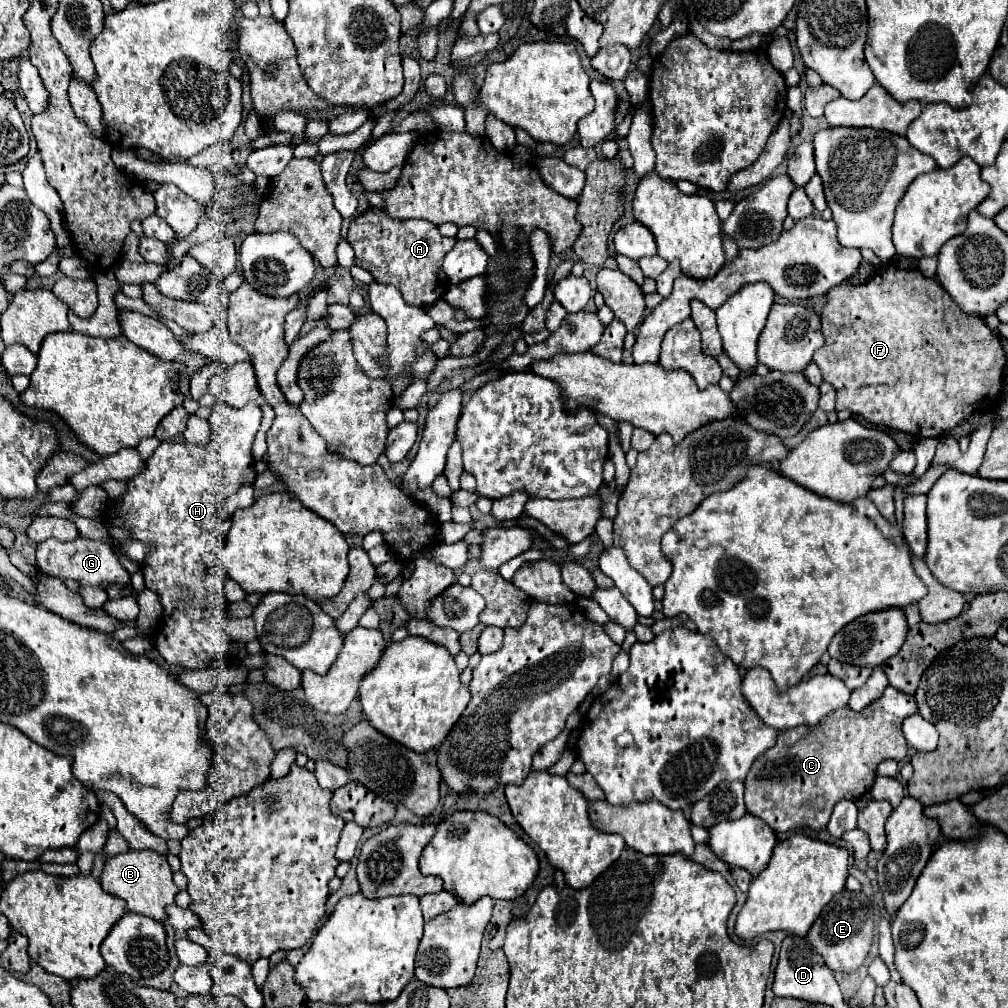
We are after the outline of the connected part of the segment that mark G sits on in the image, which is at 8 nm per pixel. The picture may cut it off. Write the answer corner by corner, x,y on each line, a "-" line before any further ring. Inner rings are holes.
46,539
36,547
36,567
46,575
56,575
58,579
74,579
80,583
80,595
88,607
102,607
108,601
106,585
108,583
130,583
128,571
118,563
112,547
108,543
90,543
88,539
74,539
74,541
58,541

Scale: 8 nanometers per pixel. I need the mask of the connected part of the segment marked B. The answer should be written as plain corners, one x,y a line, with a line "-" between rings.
144,849
144,851
126,851
120,855
112,855
106,859
104,873
100,877
102,889
122,897
126,901
126,909
132,913
140,913
146,917
152,917
156,921
164,921
166,905
174,903
174,897
178,893
178,887
172,881
172,869
164,855

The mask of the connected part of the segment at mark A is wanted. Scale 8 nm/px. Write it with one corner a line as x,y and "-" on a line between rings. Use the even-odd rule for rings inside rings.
370,207
352,219
348,229
348,243
356,253
356,265
370,271
376,283
396,287
404,301
414,307
428,309
438,299
442,299
450,287
442,269
442,261
444,255
454,247
454,239
440,235
434,223
418,219
398,221

